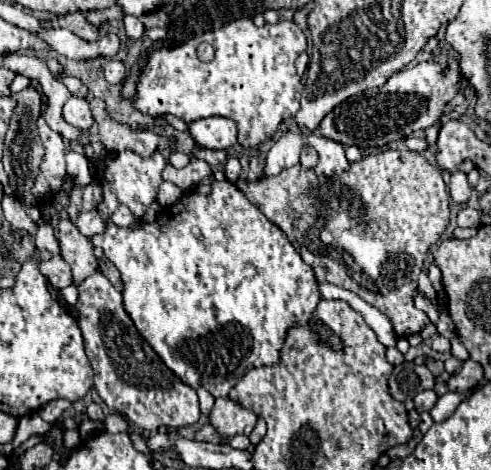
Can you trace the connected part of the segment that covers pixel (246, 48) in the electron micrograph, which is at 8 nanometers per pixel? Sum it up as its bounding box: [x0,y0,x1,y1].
[134,18,308,148]

